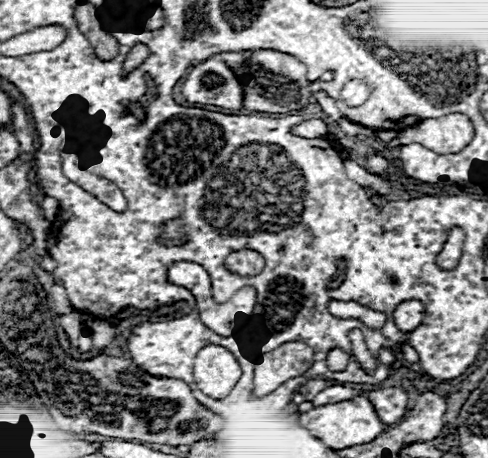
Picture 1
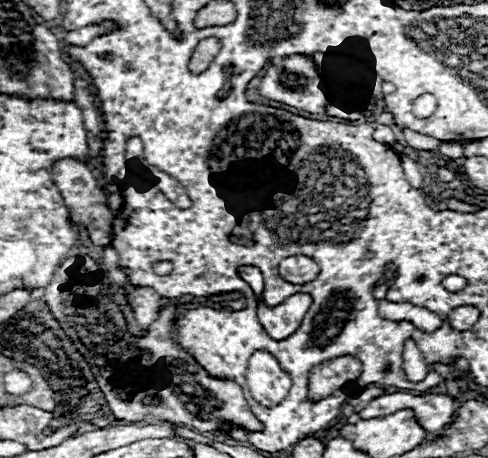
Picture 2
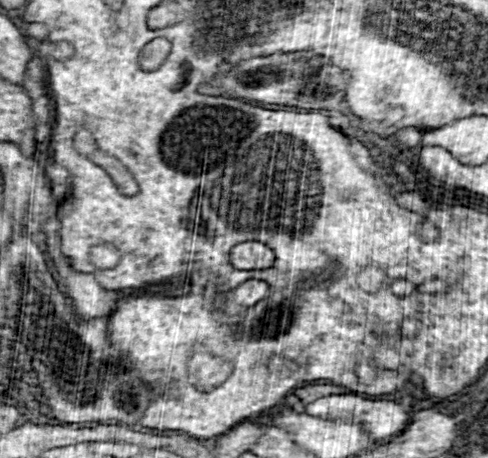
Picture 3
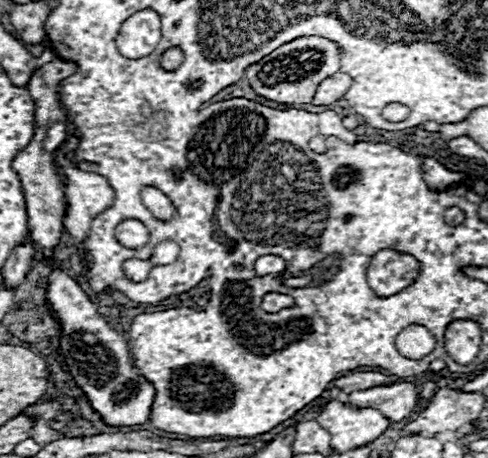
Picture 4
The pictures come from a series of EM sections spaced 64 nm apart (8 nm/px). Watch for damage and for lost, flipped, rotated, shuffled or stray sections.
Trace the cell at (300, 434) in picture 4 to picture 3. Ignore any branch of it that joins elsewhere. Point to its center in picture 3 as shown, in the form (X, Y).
(274, 446)

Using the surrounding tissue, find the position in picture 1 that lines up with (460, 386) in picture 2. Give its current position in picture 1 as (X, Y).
(411, 380)

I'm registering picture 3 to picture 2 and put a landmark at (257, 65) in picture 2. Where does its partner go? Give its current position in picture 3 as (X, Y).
(211, 63)

